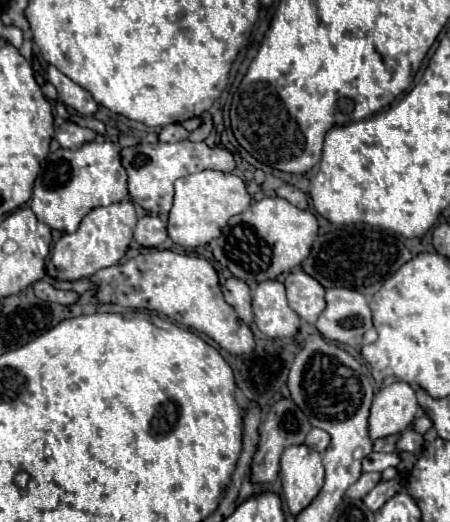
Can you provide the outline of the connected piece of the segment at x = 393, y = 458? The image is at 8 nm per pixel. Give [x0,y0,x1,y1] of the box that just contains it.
[362,453,400,473]

